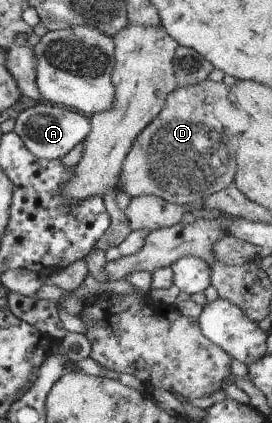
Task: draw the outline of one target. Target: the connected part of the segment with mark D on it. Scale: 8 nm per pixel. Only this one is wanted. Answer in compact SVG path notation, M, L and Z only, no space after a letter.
M202 80L197 84L177 87L164 99L163 108L145 128L135 137L131 148L127 151L118 180L122 180L121 190L131 197L154 194L164 201L182 206L199 202L204 196L224 189L232 183L235 172L234 142L227 139L221 129L217 116L211 113L213 104L228 93L228 87L221 81Z

